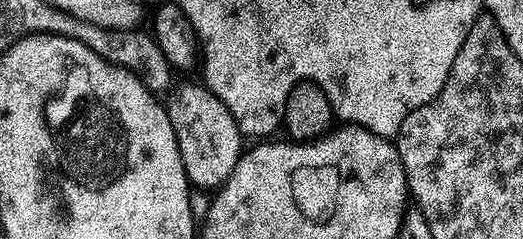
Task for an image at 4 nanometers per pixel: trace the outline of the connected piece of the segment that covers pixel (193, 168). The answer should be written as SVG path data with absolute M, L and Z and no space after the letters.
M178 86L171 91L172 99L166 102L166 109L170 124L174 124L174 136L178 140L178 152L182 152L186 176L197 191L215 191L224 185L230 172L234 172L234 164L238 164L245 149L245 139L234 116L230 116L230 108L226 108L207 86Z

